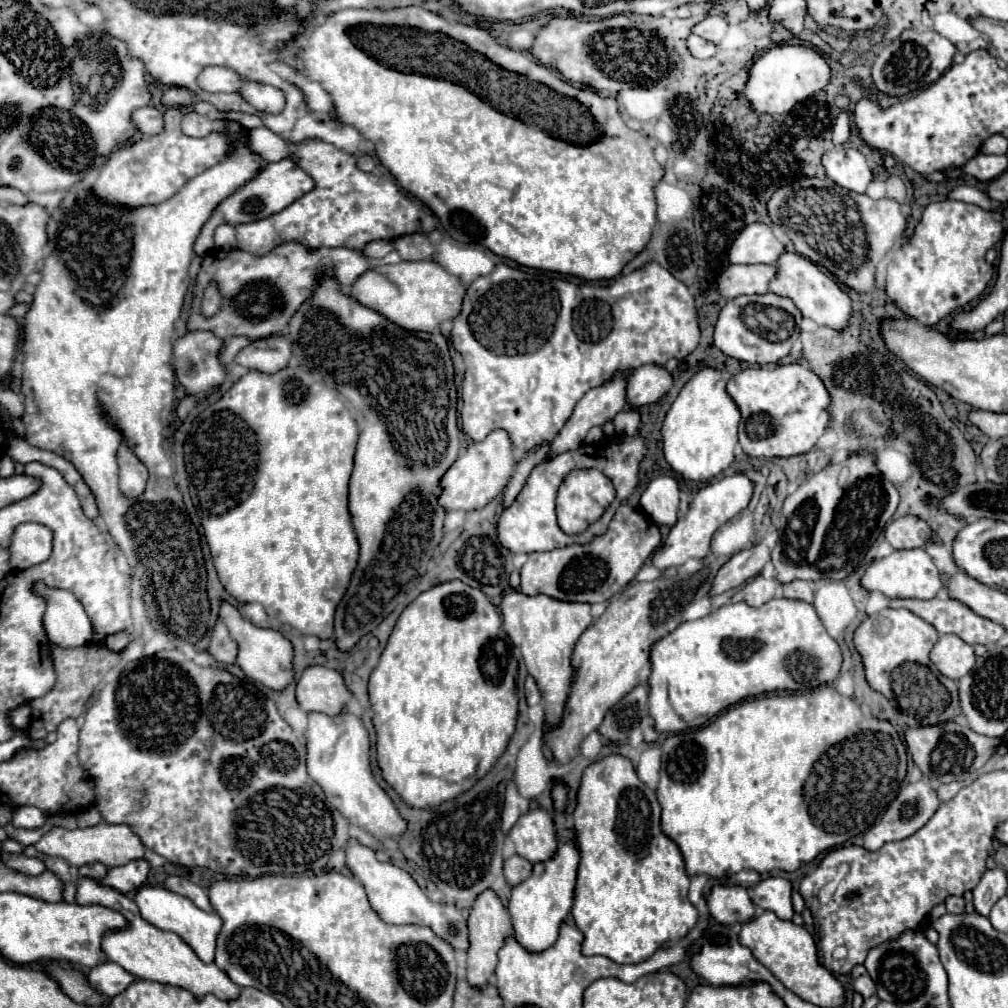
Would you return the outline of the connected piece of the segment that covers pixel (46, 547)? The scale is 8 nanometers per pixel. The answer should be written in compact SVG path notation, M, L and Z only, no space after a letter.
M21 523L9 545L9 563L15 571L43 563L51 555L51 529L39 523Z

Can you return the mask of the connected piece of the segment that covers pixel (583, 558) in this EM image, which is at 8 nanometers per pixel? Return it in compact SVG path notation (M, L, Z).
M621 505L605 535L595 537L589 545L569 545L547 553L531 553L527 563L521 567L521 591L525 595L543 593L561 601L605 601L633 581L639 567L659 547L659 543L659 527L637 509Z

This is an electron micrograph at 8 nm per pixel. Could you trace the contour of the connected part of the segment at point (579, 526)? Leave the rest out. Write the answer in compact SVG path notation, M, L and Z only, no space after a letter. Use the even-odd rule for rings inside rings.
M581 469L569 471L557 491L557 523L567 535L583 533L591 523L595 523L603 511L615 499L615 489L609 485L609 479L599 469Z

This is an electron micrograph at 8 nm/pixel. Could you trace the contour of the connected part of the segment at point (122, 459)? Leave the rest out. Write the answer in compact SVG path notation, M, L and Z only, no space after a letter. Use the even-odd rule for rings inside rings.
M125 441L119 447L117 459L119 459L119 487L121 487L121 491L127 497L137 497L141 493L141 489L145 489L147 469L133 455L133 451L127 447Z

